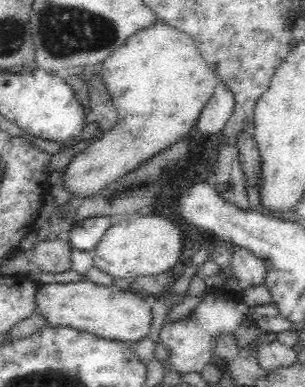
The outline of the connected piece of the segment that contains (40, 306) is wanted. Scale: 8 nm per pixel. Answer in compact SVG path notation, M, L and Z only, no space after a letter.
M84 278L70 284L40 284L34 300L34 314L45 319L45 327L66 326L105 339L131 344L150 333L153 314L144 299L143 295L120 292L118 288L100 286L89 278Z

